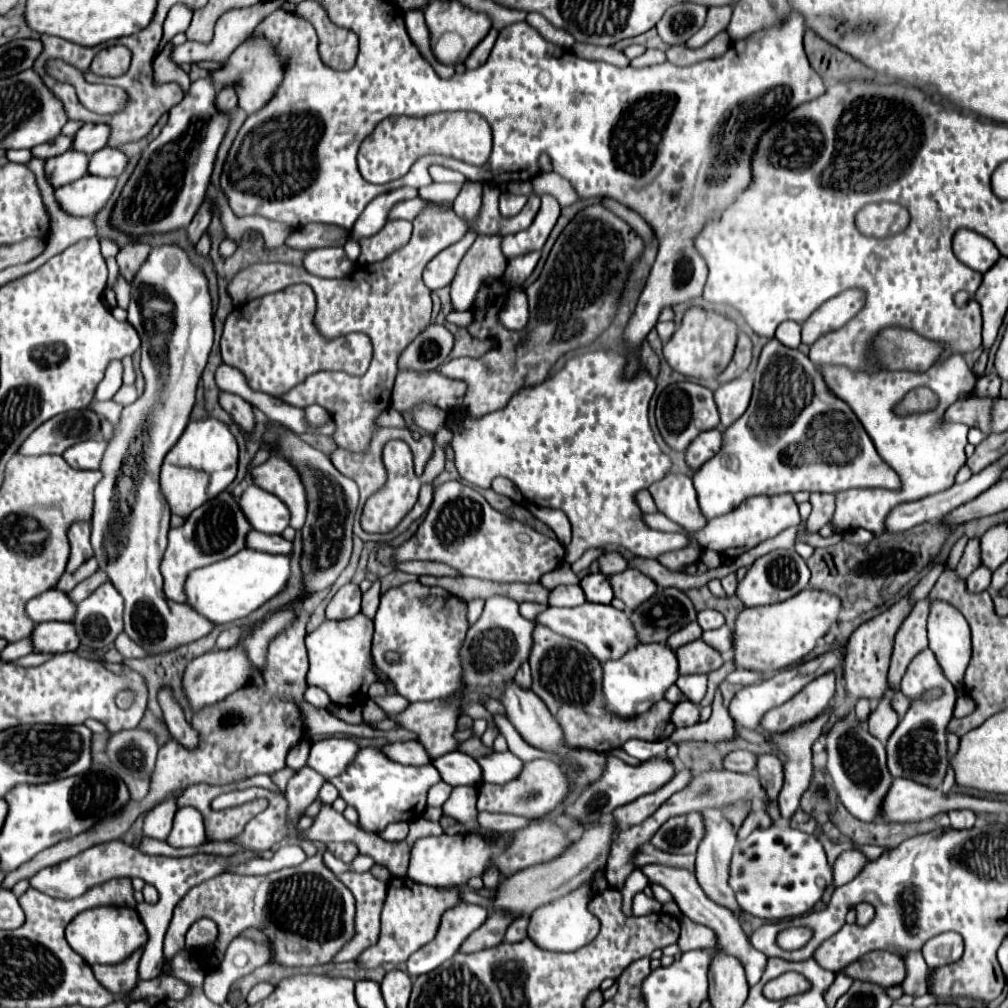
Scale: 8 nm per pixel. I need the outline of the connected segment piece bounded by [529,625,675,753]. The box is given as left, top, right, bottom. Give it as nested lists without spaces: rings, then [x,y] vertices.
[[[543,625],[535,627],[533,631],[533,649],[529,665],[533,673],[533,691],[543,699],[547,709],[563,727],[565,743],[569,747],[583,747],[607,753],[609,749],[621,747],[627,739],[643,739],[643,741],[667,739],[669,733],[675,729],[675,725],[669,719],[673,703],[665,699],[657,701],[651,707],[651,713],[645,713],[643,717],[623,719],[615,717],[615,713],[607,713],[607,709],[603,709],[601,705],[603,669],[599,659],[593,657],[583,643],[571,641],[569,637],[559,637],[557,633],[551,633],[551,629]]]

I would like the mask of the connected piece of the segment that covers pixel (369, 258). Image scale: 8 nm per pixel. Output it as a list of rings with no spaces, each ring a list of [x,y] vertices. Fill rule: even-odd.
[[[389,221],[379,233],[373,237],[365,237],[359,241],[361,255],[359,263],[377,263],[389,257],[393,251],[401,249],[411,237],[411,223],[409,221]]]

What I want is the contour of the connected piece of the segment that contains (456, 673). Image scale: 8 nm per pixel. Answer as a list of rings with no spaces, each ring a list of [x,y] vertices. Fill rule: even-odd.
[[[419,581],[403,583],[399,587],[389,589],[381,595],[381,605],[373,619],[375,635],[373,635],[373,661],[377,669],[381,669],[397,687],[397,693],[407,701],[433,701],[453,695],[461,687],[461,661],[459,649],[463,645],[465,633],[469,629],[467,621],[467,603],[453,593],[447,593],[441,587],[425,587]],[[397,651],[401,655],[399,663],[387,663],[385,653]]]

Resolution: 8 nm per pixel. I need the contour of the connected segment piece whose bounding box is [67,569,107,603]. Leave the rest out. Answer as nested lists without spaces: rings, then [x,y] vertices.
[[[99,569],[95,575],[91,575],[89,579],[81,581],[71,593],[67,593],[67,597],[71,597],[71,601],[75,601],[75,603],[81,603],[81,601],[83,601],[85,597],[89,597],[103,581],[107,581],[107,573]]]

